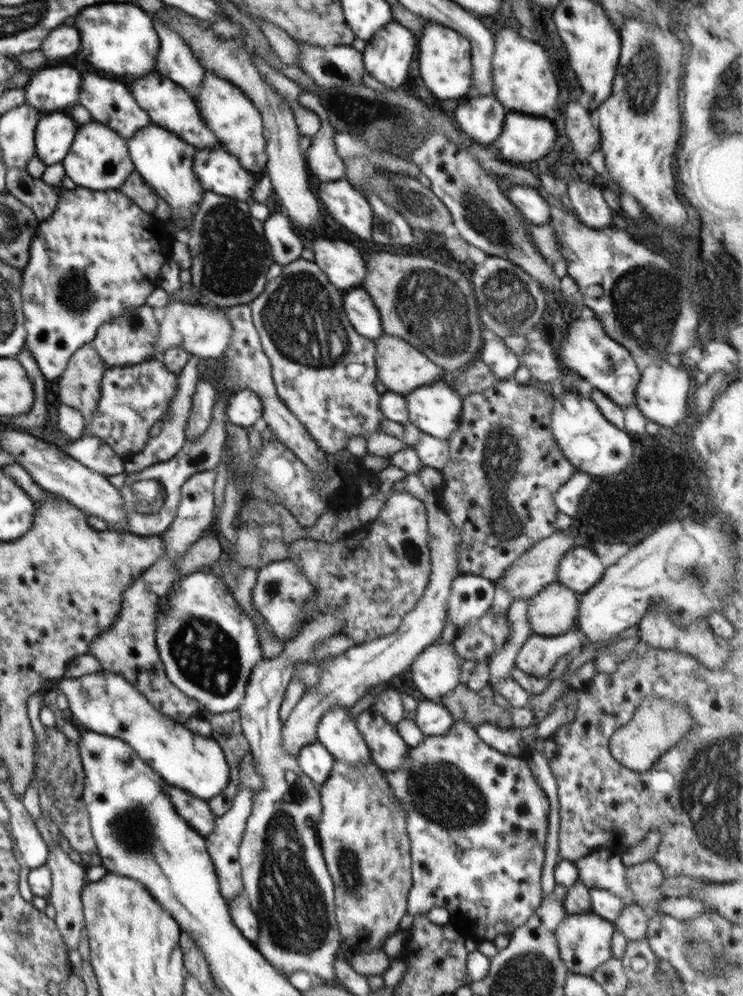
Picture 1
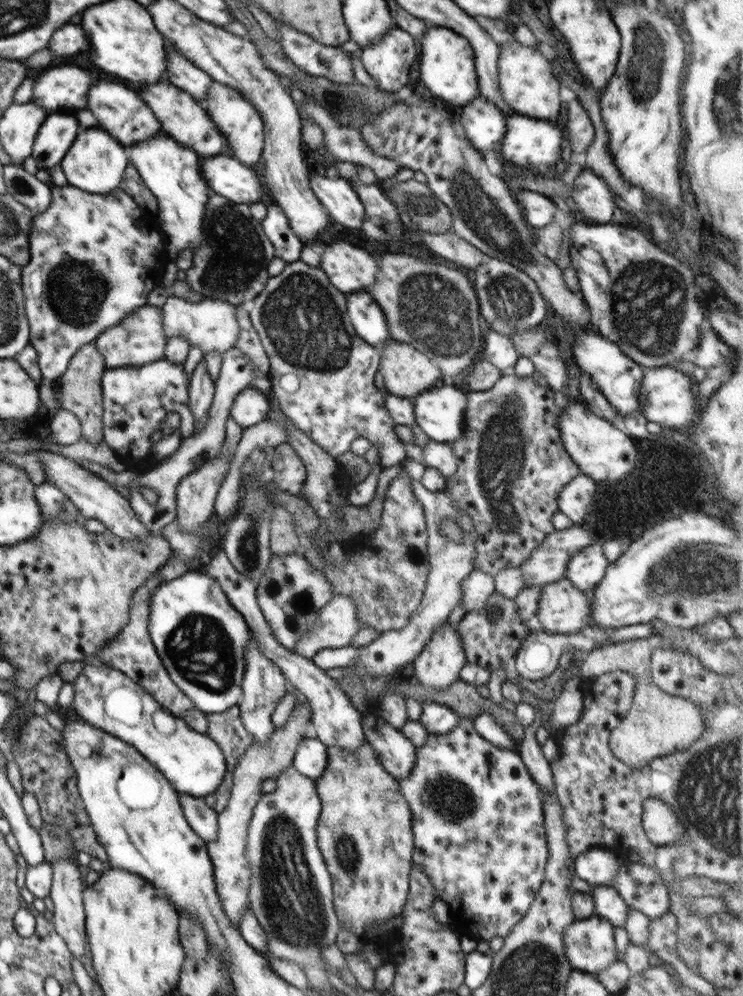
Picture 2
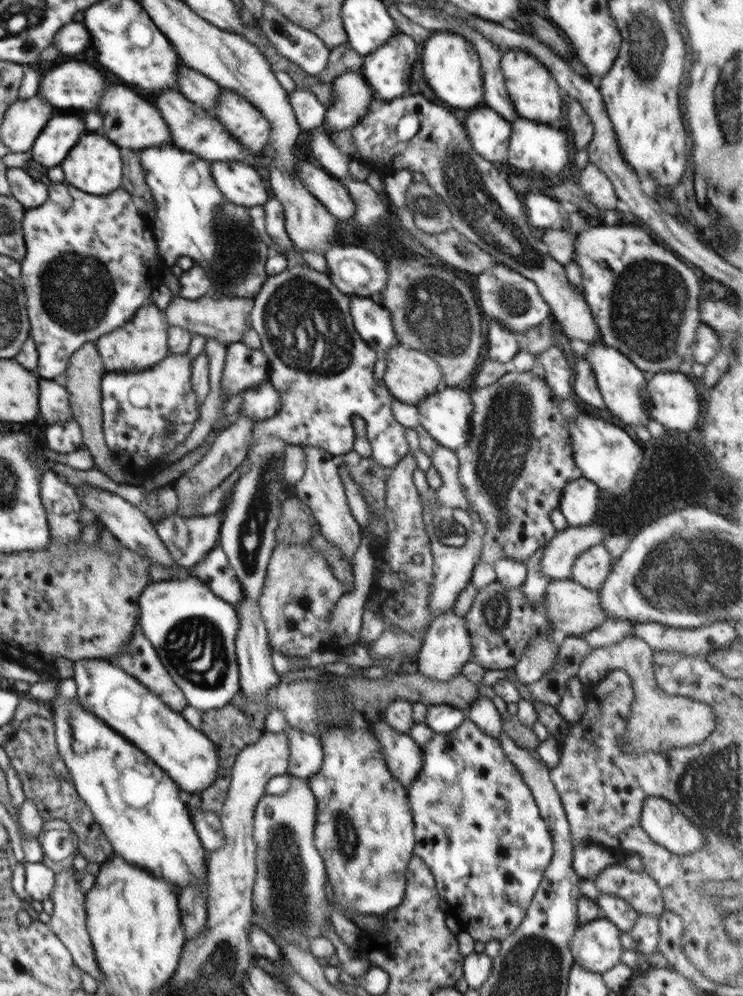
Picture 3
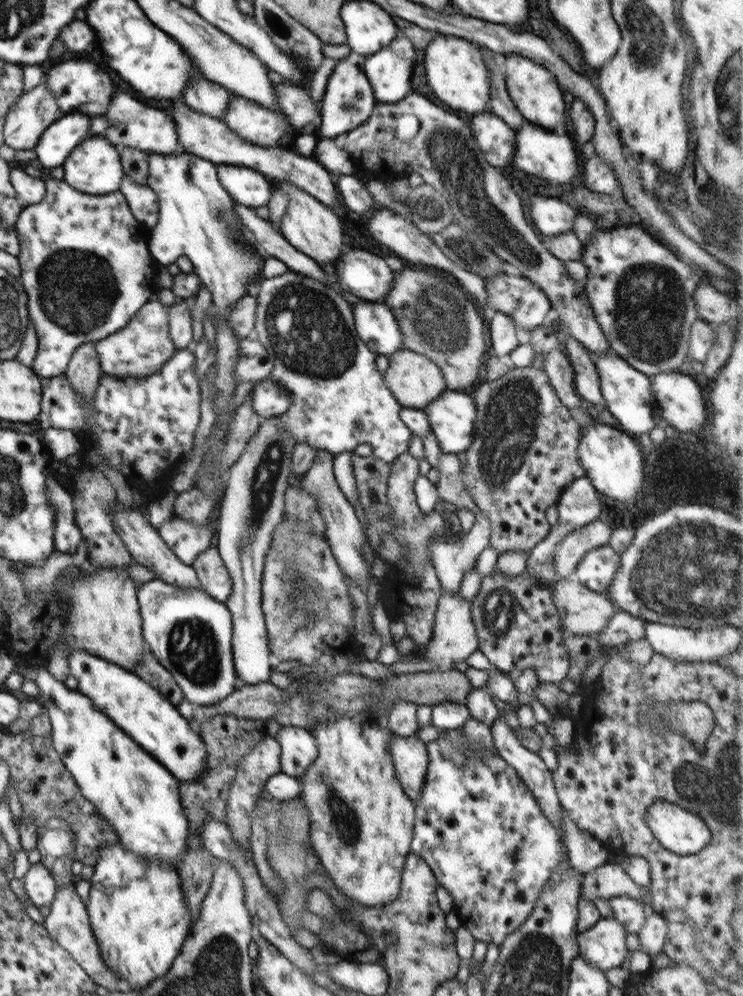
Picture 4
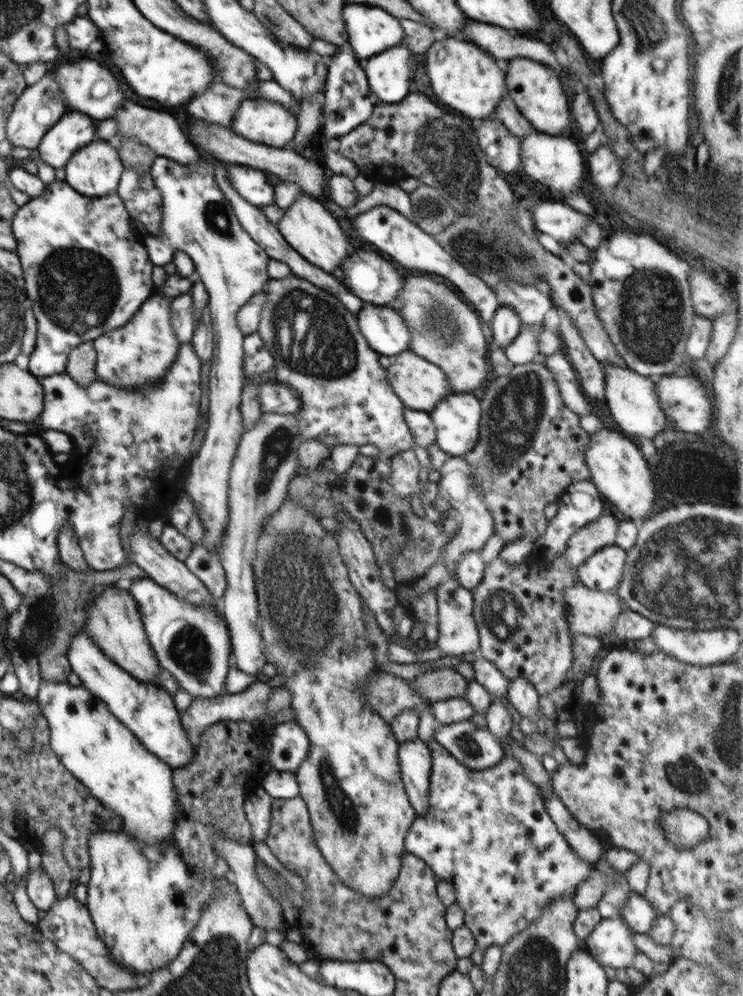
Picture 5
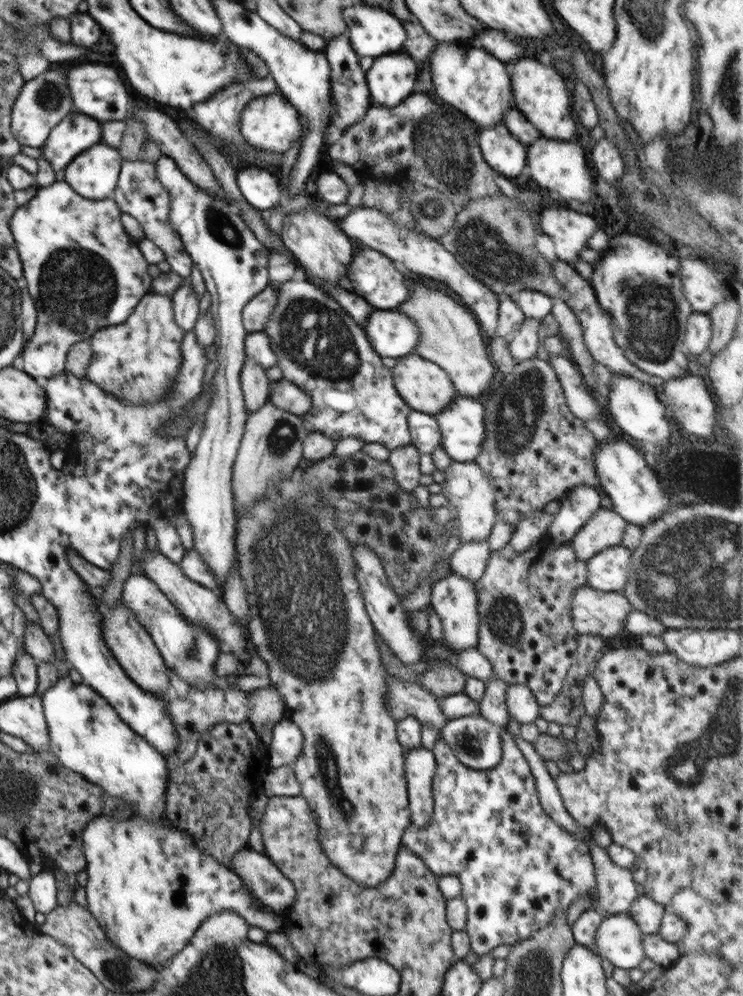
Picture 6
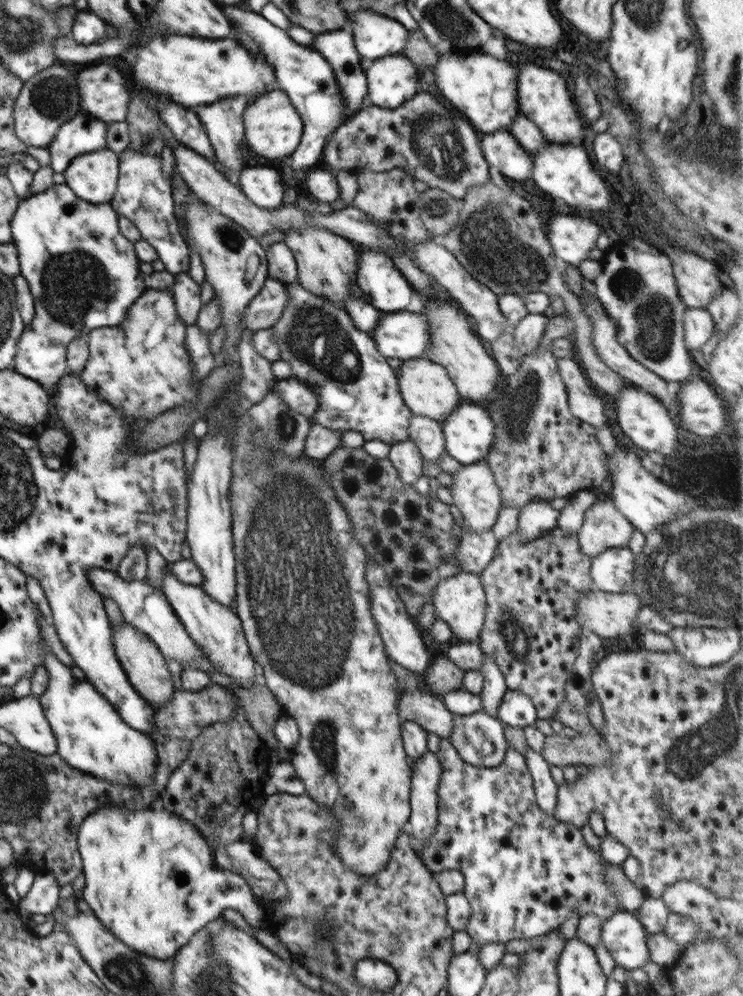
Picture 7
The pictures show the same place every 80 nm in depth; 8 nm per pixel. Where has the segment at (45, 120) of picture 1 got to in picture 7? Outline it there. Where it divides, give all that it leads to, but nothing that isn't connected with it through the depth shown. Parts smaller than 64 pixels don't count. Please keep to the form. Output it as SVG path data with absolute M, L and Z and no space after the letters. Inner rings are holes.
M83 113L60 126L47 149L53 172L63 173L76 157L106 148L107 123Z

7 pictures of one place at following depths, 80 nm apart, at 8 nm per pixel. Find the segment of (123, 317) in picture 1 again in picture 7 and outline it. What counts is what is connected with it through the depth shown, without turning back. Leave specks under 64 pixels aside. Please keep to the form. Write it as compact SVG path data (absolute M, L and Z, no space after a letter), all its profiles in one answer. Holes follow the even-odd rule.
M147 289L128 309L122 323L95 328L89 332L89 359L84 370L78 375L80 382L102 400L114 406L129 425L136 425L138 418L146 418L148 422L160 412L172 410L182 404L186 406L186 400L196 402L198 388L194 388L196 381L194 381L191 358L185 347L186 327L180 321L170 289L166 291Z

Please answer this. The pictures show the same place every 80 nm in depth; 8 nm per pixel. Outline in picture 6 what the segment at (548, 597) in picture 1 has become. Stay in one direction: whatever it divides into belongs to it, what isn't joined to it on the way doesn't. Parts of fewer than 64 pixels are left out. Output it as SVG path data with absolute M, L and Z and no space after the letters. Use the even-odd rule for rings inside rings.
M592 587L577 588L572 595L571 617L574 628L582 634L615 637L623 629L626 617L634 610L622 592L602 592Z

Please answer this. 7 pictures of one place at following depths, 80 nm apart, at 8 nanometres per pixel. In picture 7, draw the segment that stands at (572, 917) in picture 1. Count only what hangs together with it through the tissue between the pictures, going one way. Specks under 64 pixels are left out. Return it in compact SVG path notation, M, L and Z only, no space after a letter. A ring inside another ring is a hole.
M620 910L604 922L601 944L608 949L617 966L631 971L650 961L647 936L648 932L634 912Z

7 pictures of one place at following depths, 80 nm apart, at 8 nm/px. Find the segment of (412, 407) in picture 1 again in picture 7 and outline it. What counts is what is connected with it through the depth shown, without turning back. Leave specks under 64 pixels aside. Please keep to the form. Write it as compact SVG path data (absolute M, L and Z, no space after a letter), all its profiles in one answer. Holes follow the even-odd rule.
M462 400L441 425L445 436L445 452L461 465L484 462L491 449L494 422L487 409L478 403Z

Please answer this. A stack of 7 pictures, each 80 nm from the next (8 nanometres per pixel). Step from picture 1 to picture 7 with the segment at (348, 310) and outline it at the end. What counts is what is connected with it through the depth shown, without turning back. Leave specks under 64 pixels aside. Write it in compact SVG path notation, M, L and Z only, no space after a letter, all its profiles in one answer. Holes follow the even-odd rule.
M384 313L372 337L386 358L405 361L424 357L425 348L429 345L429 328L424 313Z

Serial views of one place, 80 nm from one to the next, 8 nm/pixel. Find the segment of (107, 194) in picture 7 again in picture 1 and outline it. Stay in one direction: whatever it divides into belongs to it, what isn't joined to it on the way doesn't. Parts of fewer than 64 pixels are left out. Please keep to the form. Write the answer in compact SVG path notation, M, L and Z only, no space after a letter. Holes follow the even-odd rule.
M96 121L78 125L70 150L62 164L66 176L69 176L78 187L95 191L119 189L136 171L127 149L127 141L115 130Z

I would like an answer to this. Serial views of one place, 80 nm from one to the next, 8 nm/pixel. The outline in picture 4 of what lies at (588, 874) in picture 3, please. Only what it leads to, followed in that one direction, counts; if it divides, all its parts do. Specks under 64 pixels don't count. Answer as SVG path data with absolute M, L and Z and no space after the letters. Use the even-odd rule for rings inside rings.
M563 812L560 836L564 840L570 866L579 874L590 873L608 863L608 850L599 845L599 840L580 830Z

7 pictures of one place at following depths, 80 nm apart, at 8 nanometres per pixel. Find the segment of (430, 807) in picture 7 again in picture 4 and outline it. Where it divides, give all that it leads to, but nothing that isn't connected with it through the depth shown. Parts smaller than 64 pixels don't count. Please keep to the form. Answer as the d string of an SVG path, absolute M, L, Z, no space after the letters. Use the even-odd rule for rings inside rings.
M392 733L390 753L396 776L404 793L415 803L422 798L422 784L428 770L428 752L423 741L417 737L402 738Z

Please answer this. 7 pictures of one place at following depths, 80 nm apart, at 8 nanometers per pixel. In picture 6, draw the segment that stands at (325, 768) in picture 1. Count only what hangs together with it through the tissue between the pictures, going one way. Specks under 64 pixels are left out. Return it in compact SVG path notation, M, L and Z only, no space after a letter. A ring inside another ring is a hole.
M289 716L280 720L273 730L272 744L269 750L270 766L293 767L302 753L304 736Z

